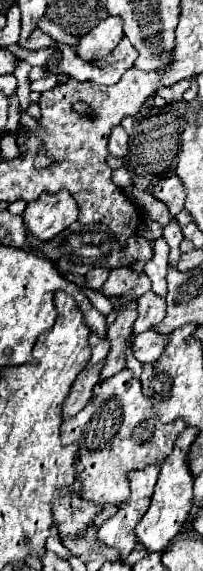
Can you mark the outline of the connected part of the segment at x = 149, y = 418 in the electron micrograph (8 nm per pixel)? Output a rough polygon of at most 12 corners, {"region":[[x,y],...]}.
{"region":[[124,368],[64,420],[82,498],[118,506],[126,474],[186,428],[160,422]]}

